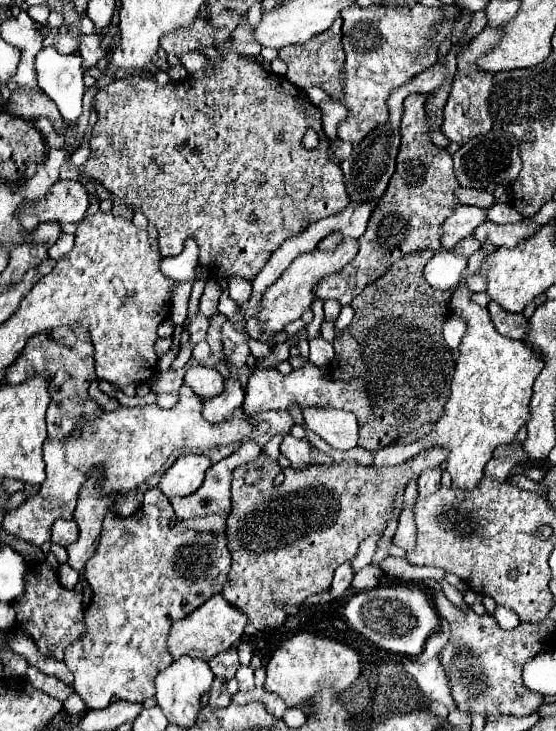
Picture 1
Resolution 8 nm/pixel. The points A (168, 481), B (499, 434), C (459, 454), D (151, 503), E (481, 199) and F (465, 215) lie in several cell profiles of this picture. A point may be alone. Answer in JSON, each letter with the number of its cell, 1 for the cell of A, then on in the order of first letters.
{"A":1,"B":2,"C":2,"D":3,"E":4,"F":5}

